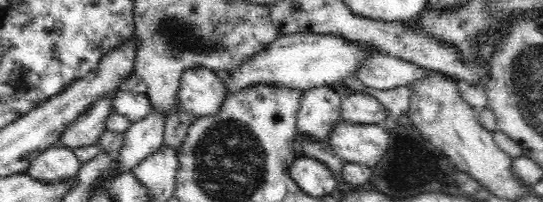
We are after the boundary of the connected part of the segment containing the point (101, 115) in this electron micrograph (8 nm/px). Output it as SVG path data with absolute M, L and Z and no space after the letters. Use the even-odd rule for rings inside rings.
M114 93L105 94L77 119L74 119L74 122L70 122L62 130L58 144L70 150L80 148L80 146L94 145L100 132L106 129L106 116L113 106L113 98Z

